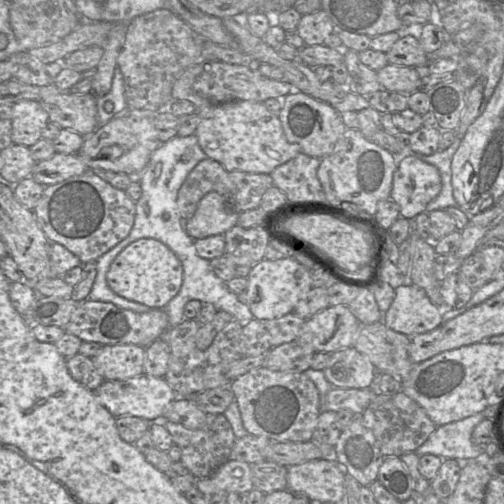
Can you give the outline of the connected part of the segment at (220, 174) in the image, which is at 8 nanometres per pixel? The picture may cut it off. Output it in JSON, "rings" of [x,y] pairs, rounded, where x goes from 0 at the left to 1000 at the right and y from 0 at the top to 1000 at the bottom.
{"rings":[[[411,312],[377,339],[353,379],[355,425],[363,438],[375,437],[385,427],[397,397],[421,379],[435,383],[464,421],[486,421],[510,413],[522,385],[538,369],[542,357],[536,345],[450,339],[435,321]]]}

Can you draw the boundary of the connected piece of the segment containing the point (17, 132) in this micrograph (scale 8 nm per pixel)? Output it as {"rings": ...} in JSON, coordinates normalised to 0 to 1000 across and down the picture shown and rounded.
{"rings":[[[44,198],[24,210],[26,286],[60,292],[83,274],[81,264],[97,238],[97,228],[79,200]]]}

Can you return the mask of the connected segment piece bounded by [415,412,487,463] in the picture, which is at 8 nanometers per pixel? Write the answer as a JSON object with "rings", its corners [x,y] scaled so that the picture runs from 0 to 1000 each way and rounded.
{"rings":[[[946,819],[927,829],[901,835],[889,841],[867,845],[849,871],[823,895],[831,905],[841,901],[867,903],[879,911],[907,911],[913,917],[952,915],[960,899],[960,885],[948,885],[937,877],[937,857],[940,849],[964,827],[958,819]]]}

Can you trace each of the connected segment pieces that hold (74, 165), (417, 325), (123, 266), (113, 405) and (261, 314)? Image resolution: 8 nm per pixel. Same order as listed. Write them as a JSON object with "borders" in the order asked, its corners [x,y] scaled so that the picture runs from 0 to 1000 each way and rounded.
{"borders":[[[[111,302],[97,315],[71,321],[60,351],[73,363],[95,369],[143,349],[163,347],[173,339],[177,333],[155,304]]],[[[800,563],[784,573],[784,591],[760,621],[760,639],[786,659],[821,667],[873,647],[881,611],[859,603],[833,569]]],[[[302,472],[258,482],[230,508],[210,544],[212,563],[224,579],[298,613],[323,613],[355,579],[361,556],[363,532],[353,510],[325,482]]],[[[290,742],[248,754],[208,754],[183,778],[192,796],[226,827],[266,825],[298,837],[321,837],[331,808],[353,788],[323,748]]],[[[577,512],[552,516],[522,514],[498,530],[488,571],[494,613],[502,631],[532,637],[579,621],[595,595],[619,571],[615,536]]]]}

